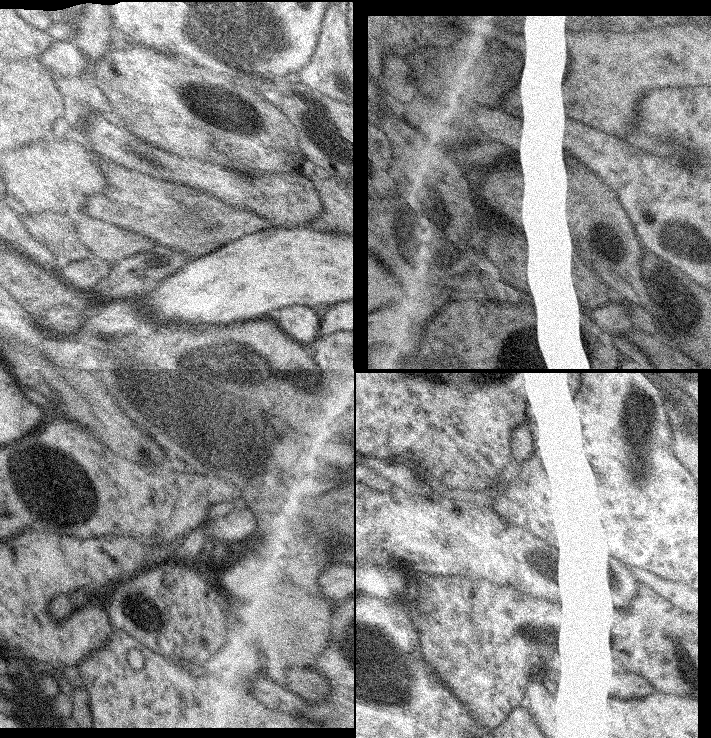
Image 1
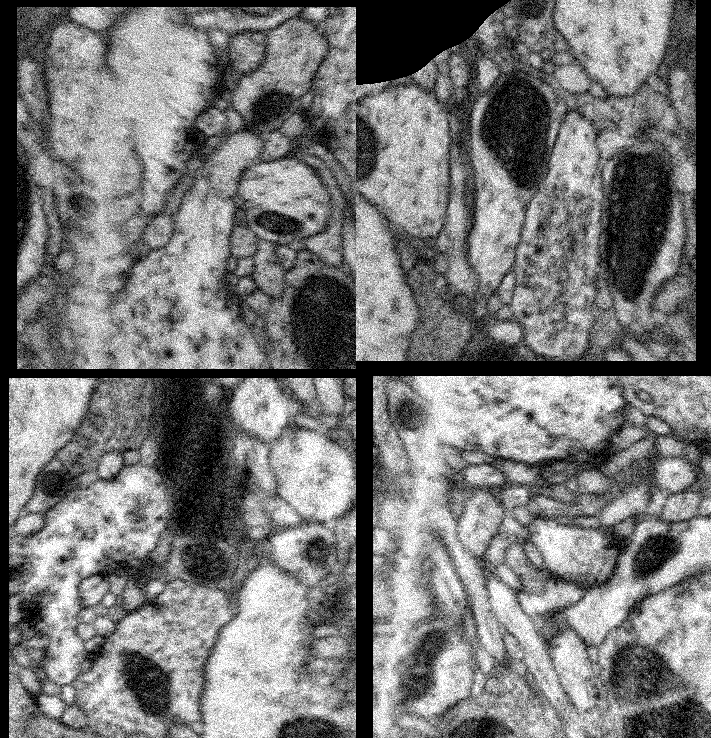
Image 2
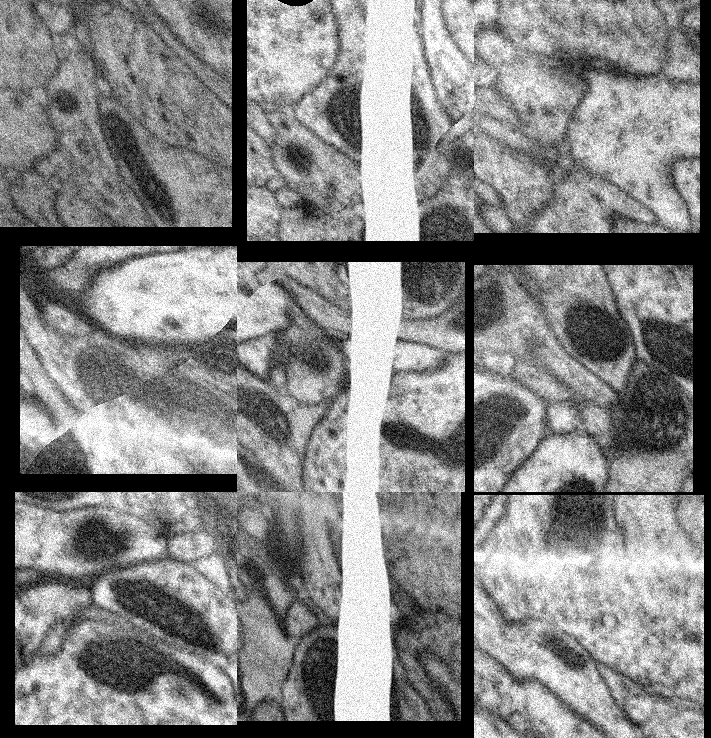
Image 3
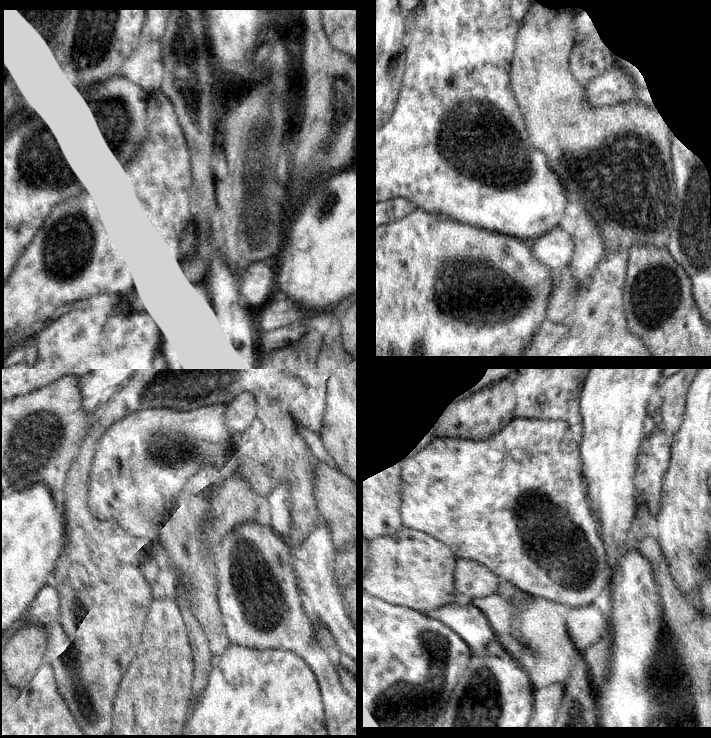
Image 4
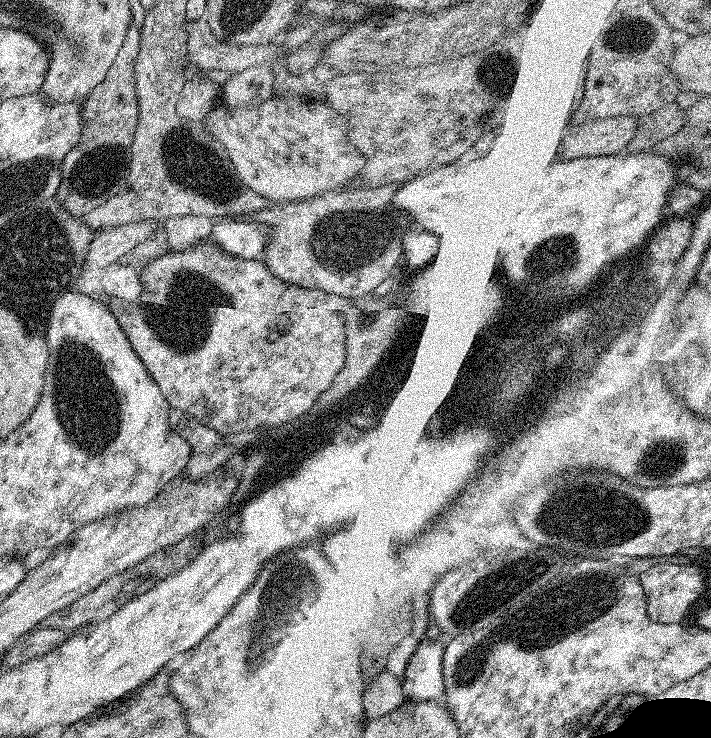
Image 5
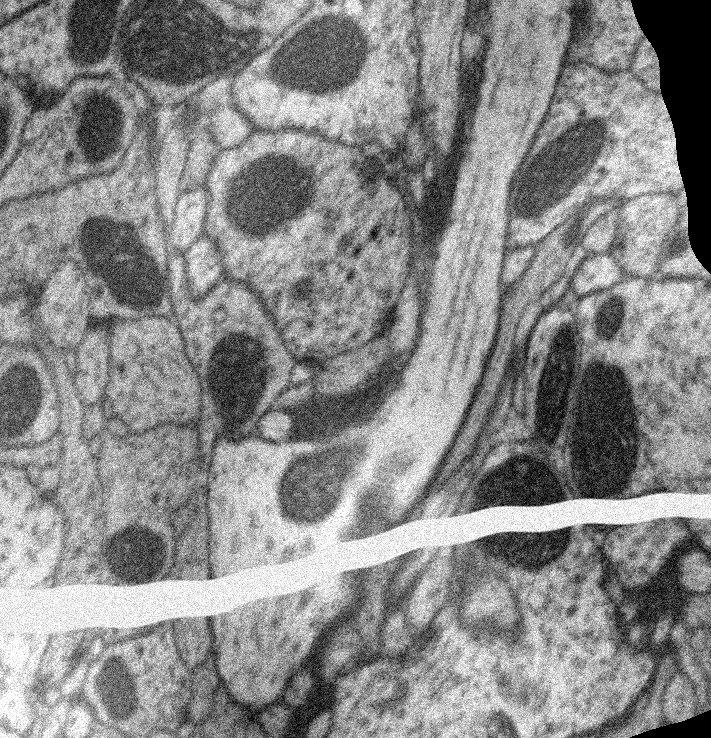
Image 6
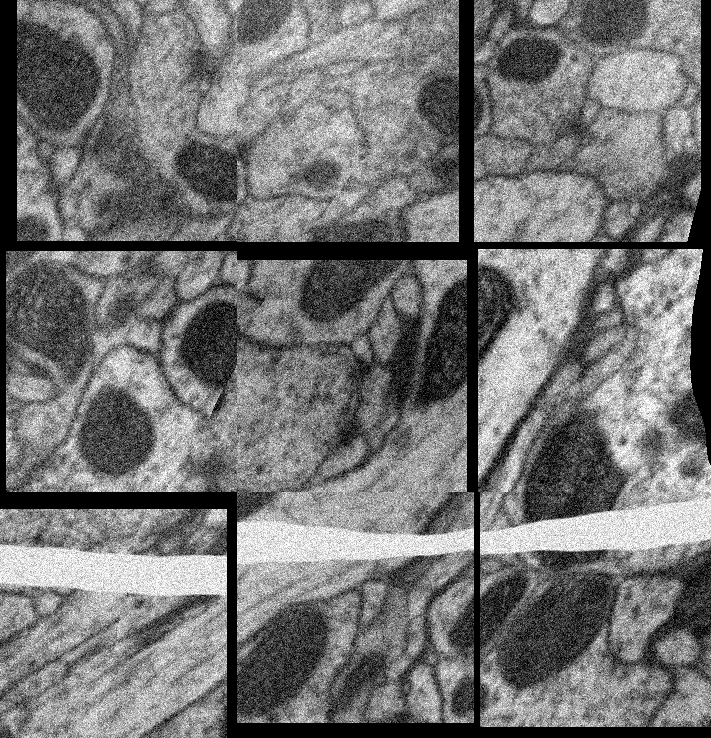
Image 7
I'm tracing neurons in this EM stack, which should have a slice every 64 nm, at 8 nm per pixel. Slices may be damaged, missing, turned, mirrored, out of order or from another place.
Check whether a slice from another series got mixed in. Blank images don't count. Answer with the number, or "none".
2

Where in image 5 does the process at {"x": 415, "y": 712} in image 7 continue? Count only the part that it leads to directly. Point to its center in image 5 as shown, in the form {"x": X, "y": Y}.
{"x": 423, "y": 683}

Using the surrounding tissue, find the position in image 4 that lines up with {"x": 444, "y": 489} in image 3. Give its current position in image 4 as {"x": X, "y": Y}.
{"x": 419, "y": 270}

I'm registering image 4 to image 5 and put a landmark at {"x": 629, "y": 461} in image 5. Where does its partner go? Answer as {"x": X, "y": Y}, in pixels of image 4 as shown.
{"x": 90, "y": 225}

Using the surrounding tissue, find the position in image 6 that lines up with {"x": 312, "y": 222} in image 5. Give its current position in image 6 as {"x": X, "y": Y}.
{"x": 210, "y": 349}

